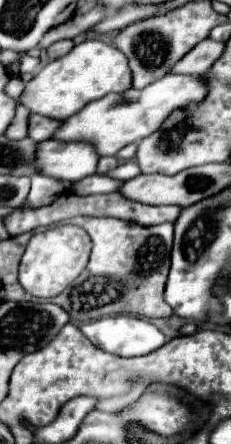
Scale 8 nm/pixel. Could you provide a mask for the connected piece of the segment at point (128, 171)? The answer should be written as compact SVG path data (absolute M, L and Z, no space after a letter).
M129 160L129 162L123 162L123 164L119 164L117 168L109 170L109 172L103 174L103 176L107 176L107 178L117 178L117 180L129 180L129 178L133 178L133 176L137 176L137 174L141 174L139 166Z

